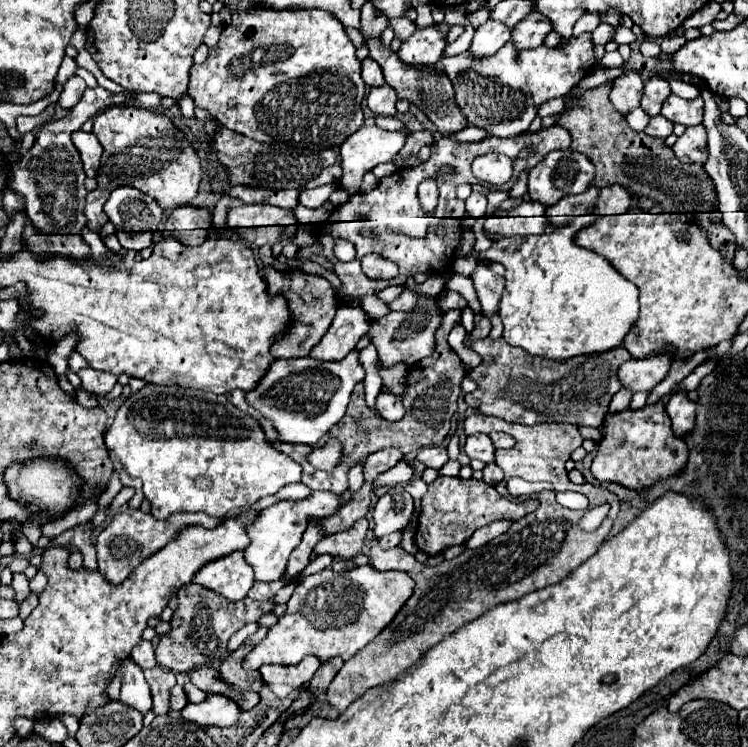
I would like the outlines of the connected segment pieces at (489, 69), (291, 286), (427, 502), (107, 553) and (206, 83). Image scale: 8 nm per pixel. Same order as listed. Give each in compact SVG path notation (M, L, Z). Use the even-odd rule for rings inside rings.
M590 33L572 37L562 49L540 45L538 49L518 51L508 41L492 57L474 59L468 53L460 53L456 57L444 57L442 63L456 91L456 103L468 123L496 137L514 137L528 131L542 103L568 95L570 89L580 83L594 65L592 47Z
M266 267L266 281L268 281L268 293L270 297L282 295L288 301L288 311L290 311L290 323L282 335L278 335L270 347L270 353L274 359L296 359L296 357L306 357L314 343L322 339L322 335L328 331L336 307L334 307L334 289L332 285L318 277L310 275L304 271L294 271L294 273L280 273L274 267Z
M440 475L434 483L428 485L428 493L422 497L422 511L416 527L416 545L426 555L438 555L450 545L466 543L472 533L500 517L517 521L534 512L538 507L538 499L526 499L524 503L512 503L502 497L492 485L478 479L460 479L460 477L444 477Z
M248 507L230 510L224 519L210 519L210 515L206 513L190 513L190 515L172 515L166 521L158 521L152 515L132 509L126 509L118 515L112 517L112 521L102 529L102 533L96 539L96 553L98 553L98 569L100 573L112 583L112 585L120 585L144 559L148 559L150 555L154 555L158 549L162 549L164 545L168 545L182 527L186 525L202 525L206 529L218 527L218 523L222 523L230 517L235 517L245 511Z
M254 9L252 13L232 15L232 23L224 27L220 41L210 49L208 59L190 69L190 97L194 105L206 109L226 129L248 135L260 143L286 143L290 147L314 151L338 147L348 135L358 131L364 123L360 109L364 91L362 61L356 57L356 47L348 39L344 25L334 19L334 15L320 9Z

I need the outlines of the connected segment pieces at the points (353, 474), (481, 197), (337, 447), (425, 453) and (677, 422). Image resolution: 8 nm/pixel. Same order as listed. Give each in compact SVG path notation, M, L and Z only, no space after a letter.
M352 467L350 473L348 473L348 479L350 479L350 495L354 497L360 487L364 485L364 477L362 477L362 467Z
M472 193L468 199L466 199L466 211L470 217L478 219L478 217L484 217L486 215L486 195L484 193Z
M328 439L328 443L324 447L316 447L310 455L306 455L306 461L314 467L314 469L322 469L332 473L336 469L336 465L342 459L342 443L338 439Z
M424 447L418 451L416 459L420 463L424 463L426 467L432 467L432 469L440 469L446 461L448 461L448 453L444 447Z
M678 389L670 393L670 399L666 403L666 413L672 419L672 429L676 435L684 435L694 427L694 415L696 415L696 403L688 399L686 389Z

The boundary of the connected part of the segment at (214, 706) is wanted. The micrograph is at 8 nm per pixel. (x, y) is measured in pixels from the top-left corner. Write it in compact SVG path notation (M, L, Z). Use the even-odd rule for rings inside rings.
M208 695L206 701L198 705L188 703L182 709L182 717L200 727L206 727L206 725L232 727L238 723L240 715L242 715L242 709L232 699L226 699L224 695Z

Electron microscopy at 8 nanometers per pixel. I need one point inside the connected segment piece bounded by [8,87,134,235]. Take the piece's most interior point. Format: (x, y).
(53, 160)

